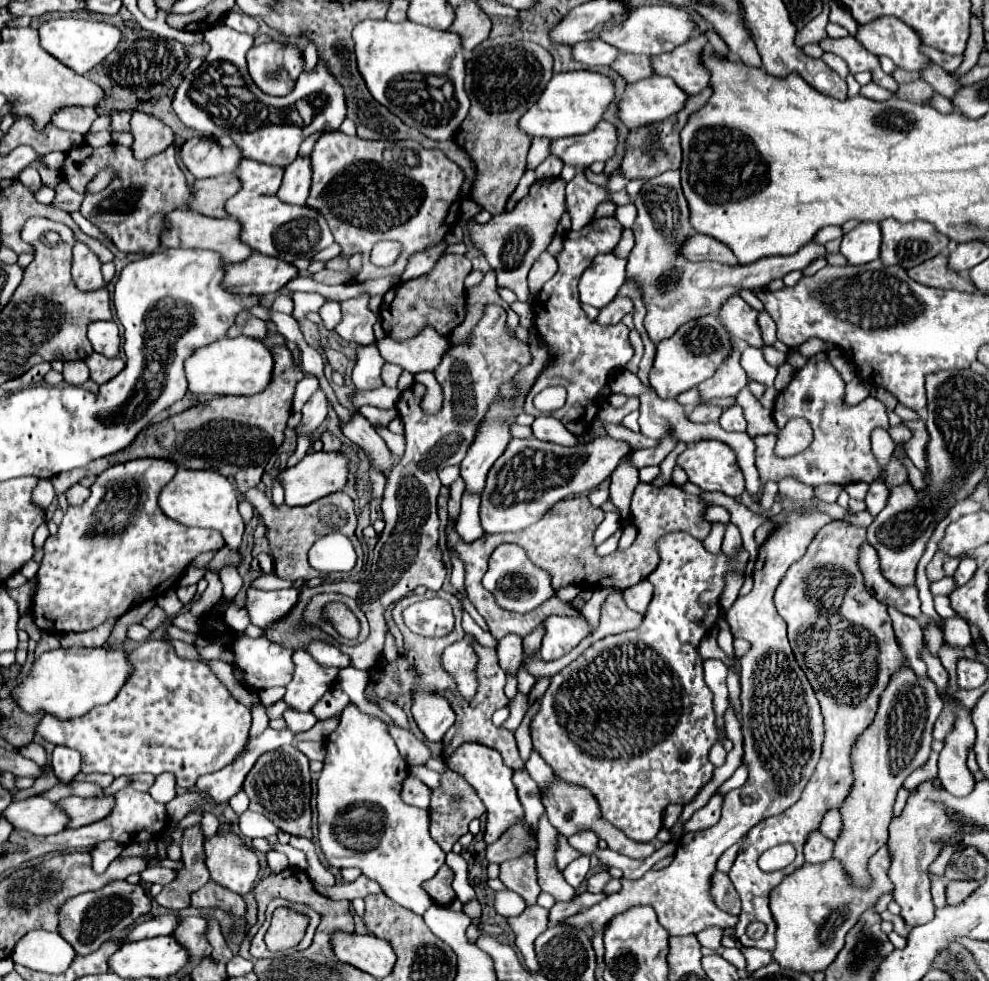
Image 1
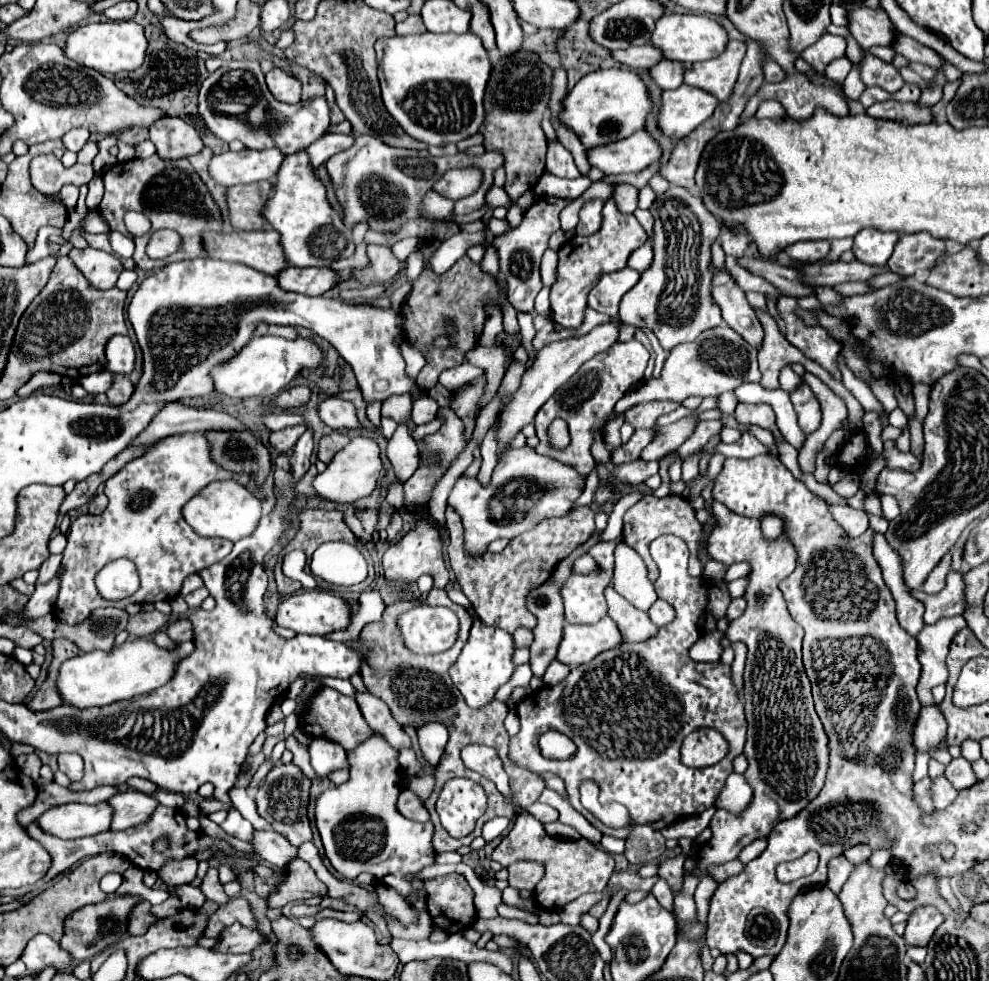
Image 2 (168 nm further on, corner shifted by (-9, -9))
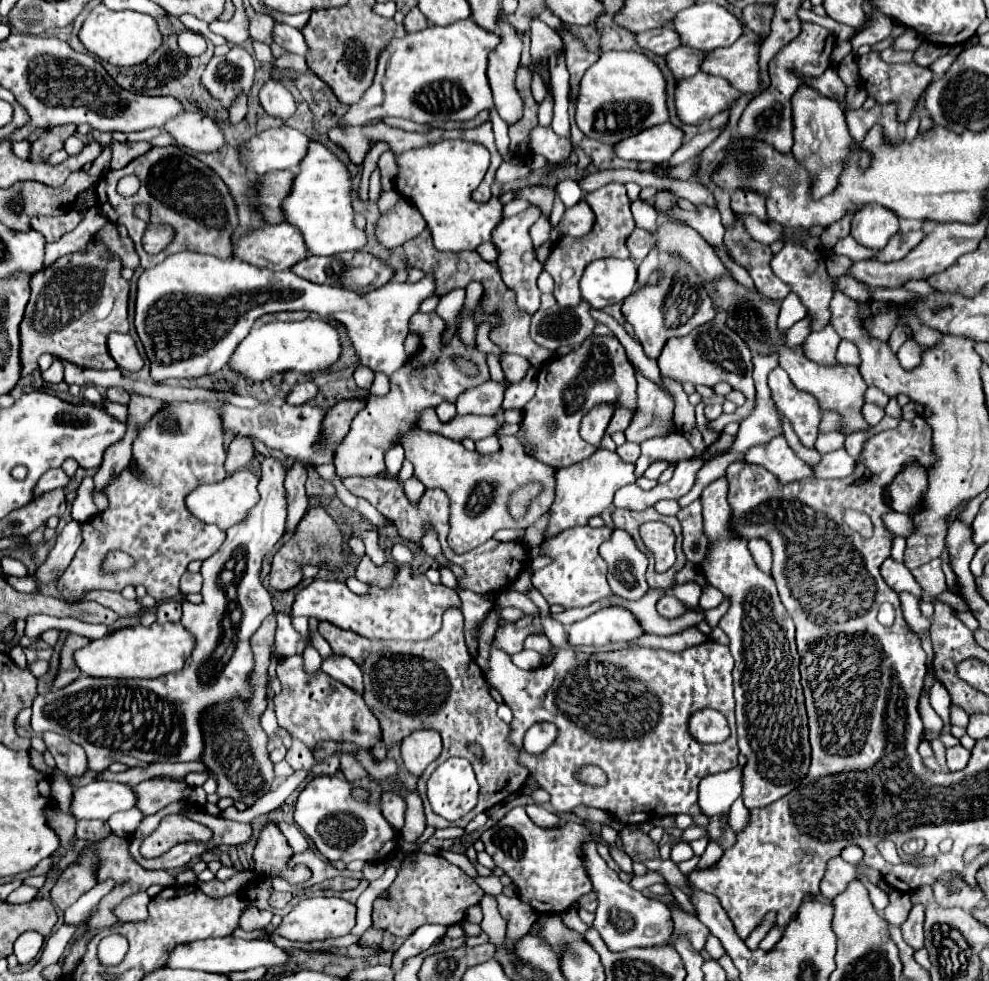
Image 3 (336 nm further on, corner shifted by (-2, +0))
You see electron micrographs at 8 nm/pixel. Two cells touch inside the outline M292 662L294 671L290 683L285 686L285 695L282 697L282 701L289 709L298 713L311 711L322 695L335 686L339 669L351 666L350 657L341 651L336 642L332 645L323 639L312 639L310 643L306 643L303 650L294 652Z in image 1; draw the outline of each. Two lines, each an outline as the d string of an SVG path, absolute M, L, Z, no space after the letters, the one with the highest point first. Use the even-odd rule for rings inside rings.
M312 639L310 643L306 643L303 650L323 668L345 669L351 666L350 657L341 651L336 642L332 645L323 639Z
M297 650L292 655L294 671L290 683L285 686L282 701L289 709L298 713L312 710L331 687L335 686L339 669L323 668L304 650Z

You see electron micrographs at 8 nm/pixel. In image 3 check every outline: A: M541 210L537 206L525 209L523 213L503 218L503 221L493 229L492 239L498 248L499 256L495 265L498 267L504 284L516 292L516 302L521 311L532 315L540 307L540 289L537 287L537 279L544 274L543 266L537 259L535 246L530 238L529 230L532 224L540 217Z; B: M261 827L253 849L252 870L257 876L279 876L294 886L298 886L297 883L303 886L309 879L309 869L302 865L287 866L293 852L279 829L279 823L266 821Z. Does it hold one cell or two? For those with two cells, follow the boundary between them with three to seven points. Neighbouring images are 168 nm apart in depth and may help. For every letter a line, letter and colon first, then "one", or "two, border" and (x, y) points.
A: one
B: one

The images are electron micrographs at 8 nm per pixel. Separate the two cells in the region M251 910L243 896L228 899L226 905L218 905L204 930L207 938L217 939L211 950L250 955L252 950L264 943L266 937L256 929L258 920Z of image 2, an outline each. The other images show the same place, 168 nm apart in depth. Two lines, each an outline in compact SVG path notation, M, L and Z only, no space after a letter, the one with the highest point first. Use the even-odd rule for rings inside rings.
M243 896L228 899L226 905L218 905L217 911L208 918L204 934L207 938L216 938L226 926L241 924L256 929L258 920L251 912L250 904Z
M232 924L226 926L221 933L216 936L217 943L211 950L230 953L230 954L248 954L258 948L265 942L266 937L257 929L245 927L241 924Z

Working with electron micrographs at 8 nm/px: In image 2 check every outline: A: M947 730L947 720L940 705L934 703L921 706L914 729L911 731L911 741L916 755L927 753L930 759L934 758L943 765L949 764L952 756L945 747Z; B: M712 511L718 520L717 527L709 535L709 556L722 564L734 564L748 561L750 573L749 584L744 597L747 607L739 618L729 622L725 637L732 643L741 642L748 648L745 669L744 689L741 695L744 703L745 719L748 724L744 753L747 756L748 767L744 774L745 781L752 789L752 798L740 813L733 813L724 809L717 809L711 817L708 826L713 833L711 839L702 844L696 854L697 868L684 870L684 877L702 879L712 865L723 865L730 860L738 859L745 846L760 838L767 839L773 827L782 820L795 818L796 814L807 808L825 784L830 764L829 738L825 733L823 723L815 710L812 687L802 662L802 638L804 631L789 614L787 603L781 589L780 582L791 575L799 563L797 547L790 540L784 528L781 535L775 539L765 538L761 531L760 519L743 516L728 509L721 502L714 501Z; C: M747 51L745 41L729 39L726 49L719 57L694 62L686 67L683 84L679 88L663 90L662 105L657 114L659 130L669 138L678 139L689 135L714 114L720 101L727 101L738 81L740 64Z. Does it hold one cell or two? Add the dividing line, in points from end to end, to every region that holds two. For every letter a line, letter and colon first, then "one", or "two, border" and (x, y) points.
A: one
B: one
C: two, border (683, 84), (705, 89), (719, 101)

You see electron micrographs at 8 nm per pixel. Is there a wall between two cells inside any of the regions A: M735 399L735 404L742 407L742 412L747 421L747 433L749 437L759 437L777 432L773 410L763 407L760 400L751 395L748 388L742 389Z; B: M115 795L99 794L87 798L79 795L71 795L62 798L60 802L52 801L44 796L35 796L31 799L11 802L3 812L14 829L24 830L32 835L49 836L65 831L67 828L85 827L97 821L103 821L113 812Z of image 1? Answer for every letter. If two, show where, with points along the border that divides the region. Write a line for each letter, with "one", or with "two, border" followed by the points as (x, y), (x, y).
A: one
B: two, border (59, 802), (69, 817), (69, 827)

